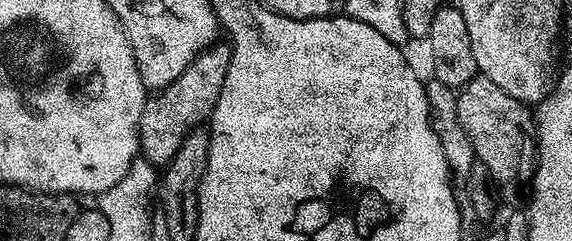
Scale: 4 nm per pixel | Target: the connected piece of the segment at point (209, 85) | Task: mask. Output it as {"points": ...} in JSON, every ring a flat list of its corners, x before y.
{"points":[[228,43,213,44,206,52,195,57,191,66,175,78,166,88,160,89,154,98,146,99,143,118,139,124,141,134,140,155,154,166,168,165,173,155,183,146,187,134,194,128,200,128,212,117,227,78,231,62,232,47]]}

